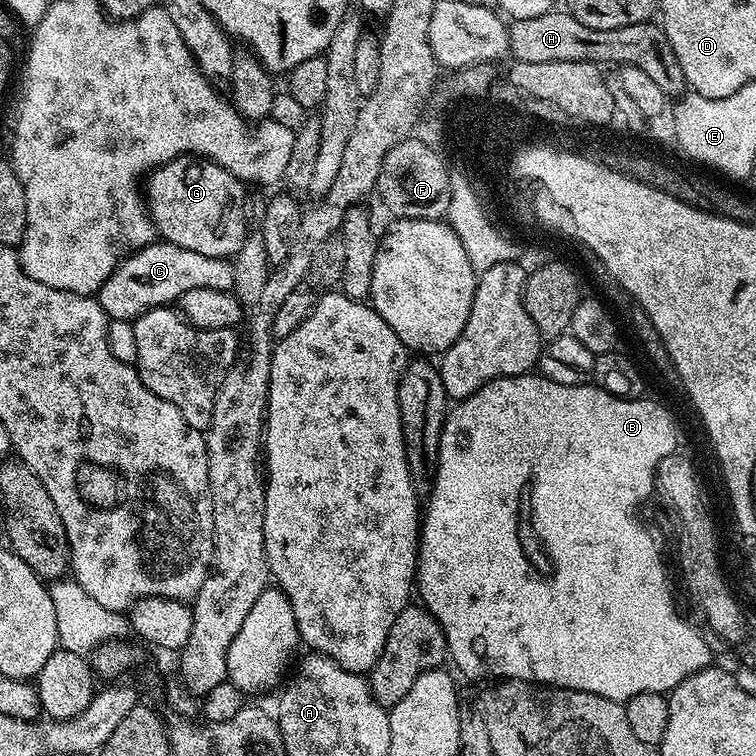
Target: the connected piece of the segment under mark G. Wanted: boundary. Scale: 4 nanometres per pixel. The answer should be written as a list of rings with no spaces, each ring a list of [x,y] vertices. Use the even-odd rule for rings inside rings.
[[[179,156],[160,168],[153,168],[146,177],[146,207],[152,225],[161,241],[178,246],[182,250],[195,250],[198,254],[210,254],[232,258],[250,233],[249,205],[244,198],[245,181],[230,170],[218,166],[213,160]]]

